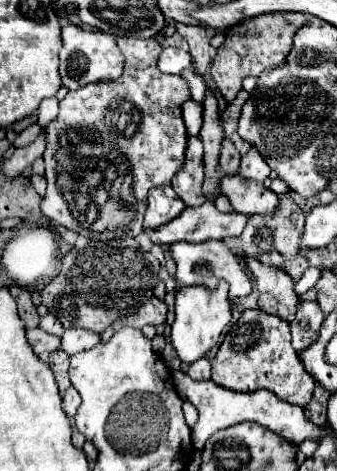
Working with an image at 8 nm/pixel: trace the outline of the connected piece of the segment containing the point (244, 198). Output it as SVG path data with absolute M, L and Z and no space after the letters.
M223 177L221 191L229 197L233 209L243 215L273 215L279 207L279 197L263 183L243 177Z

